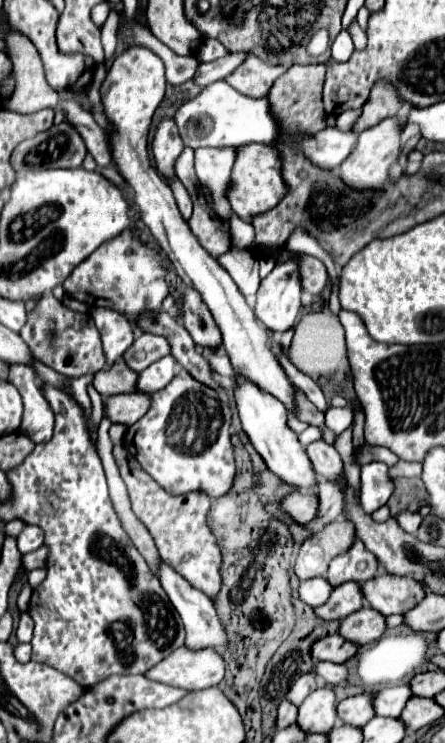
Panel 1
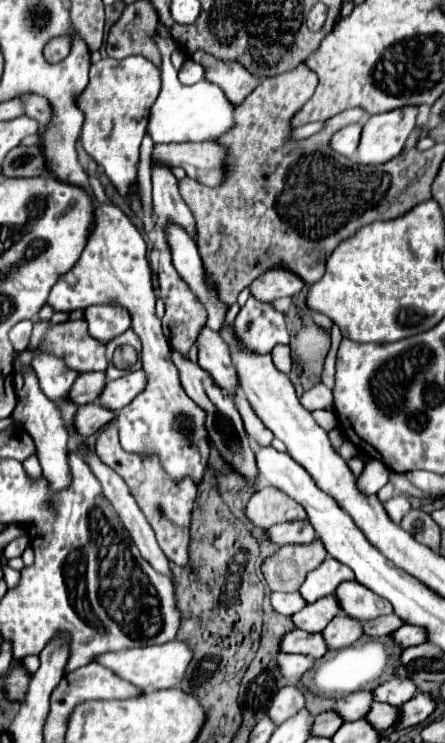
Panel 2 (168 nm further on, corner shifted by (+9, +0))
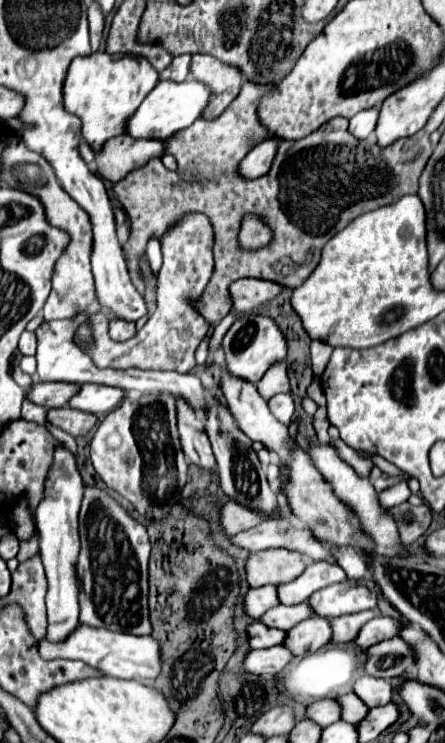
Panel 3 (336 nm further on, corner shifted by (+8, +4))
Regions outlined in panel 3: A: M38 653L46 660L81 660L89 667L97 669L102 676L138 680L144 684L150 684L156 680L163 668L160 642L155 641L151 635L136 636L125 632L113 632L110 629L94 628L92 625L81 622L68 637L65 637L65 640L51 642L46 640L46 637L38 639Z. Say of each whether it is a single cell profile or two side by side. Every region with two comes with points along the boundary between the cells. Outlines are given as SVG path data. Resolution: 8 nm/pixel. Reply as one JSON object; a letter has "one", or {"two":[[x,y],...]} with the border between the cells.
{"A":"one"}

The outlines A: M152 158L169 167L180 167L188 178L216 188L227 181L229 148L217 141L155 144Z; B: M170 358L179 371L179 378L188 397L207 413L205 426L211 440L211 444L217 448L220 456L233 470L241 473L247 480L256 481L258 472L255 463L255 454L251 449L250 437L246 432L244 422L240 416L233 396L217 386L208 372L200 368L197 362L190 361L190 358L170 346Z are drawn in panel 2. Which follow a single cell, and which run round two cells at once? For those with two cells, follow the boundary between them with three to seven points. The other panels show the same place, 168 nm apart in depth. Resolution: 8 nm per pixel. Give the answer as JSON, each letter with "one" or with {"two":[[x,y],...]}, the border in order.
{"A":"one","B":"one"}

